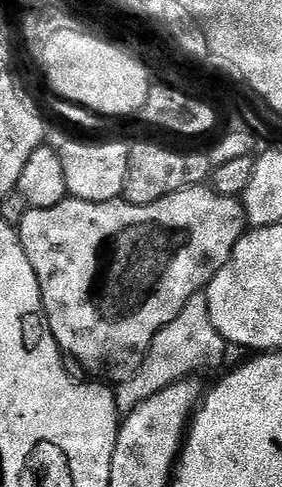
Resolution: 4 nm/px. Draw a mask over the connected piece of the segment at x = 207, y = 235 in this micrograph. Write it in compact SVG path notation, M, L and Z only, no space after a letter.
M201 184L191 185L188 189L170 193L148 205L134 205L122 199L102 201L101 203L68 199L57 203L57 207L28 208L25 219L21 219L21 223L17 227L17 232L25 256L29 259L29 263L37 275L37 283L41 287L43 310L47 316L51 334L54 335L60 350L66 356L77 359L77 363L81 363L81 367L85 367L85 371L92 378L117 387L121 383L133 379L133 375L137 371L137 367L141 367L157 331L161 331L161 327L165 327L165 323L173 323L173 319L177 319L179 312L184 309L185 303L189 303L189 299L193 299L193 295L204 292L211 284L211 280L219 274L221 267L225 267L225 263L233 255L236 243L241 240L247 228L247 212L243 210L243 202L240 198L217 195L214 189L206 184Z

